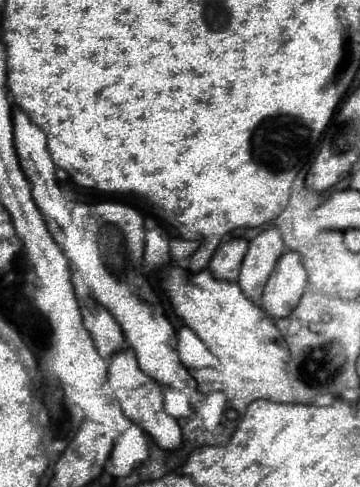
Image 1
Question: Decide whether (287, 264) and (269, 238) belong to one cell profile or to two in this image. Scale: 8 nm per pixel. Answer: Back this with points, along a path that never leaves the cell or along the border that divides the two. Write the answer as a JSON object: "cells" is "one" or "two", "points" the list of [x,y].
{"cells":"two","points":[[259,303],[264,285],[268,282],[270,275],[276,268],[278,259],[286,249]]}

